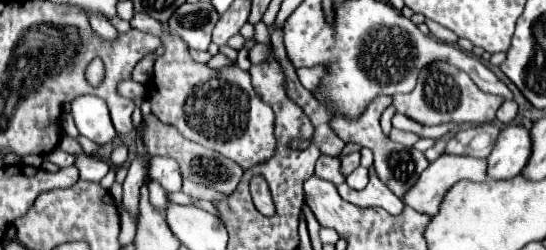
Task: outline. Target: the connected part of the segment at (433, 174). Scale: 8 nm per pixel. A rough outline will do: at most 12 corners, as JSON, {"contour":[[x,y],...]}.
{"contour":[[445,153],[403,197],[435,215],[461,179],[485,181],[487,159]]}

